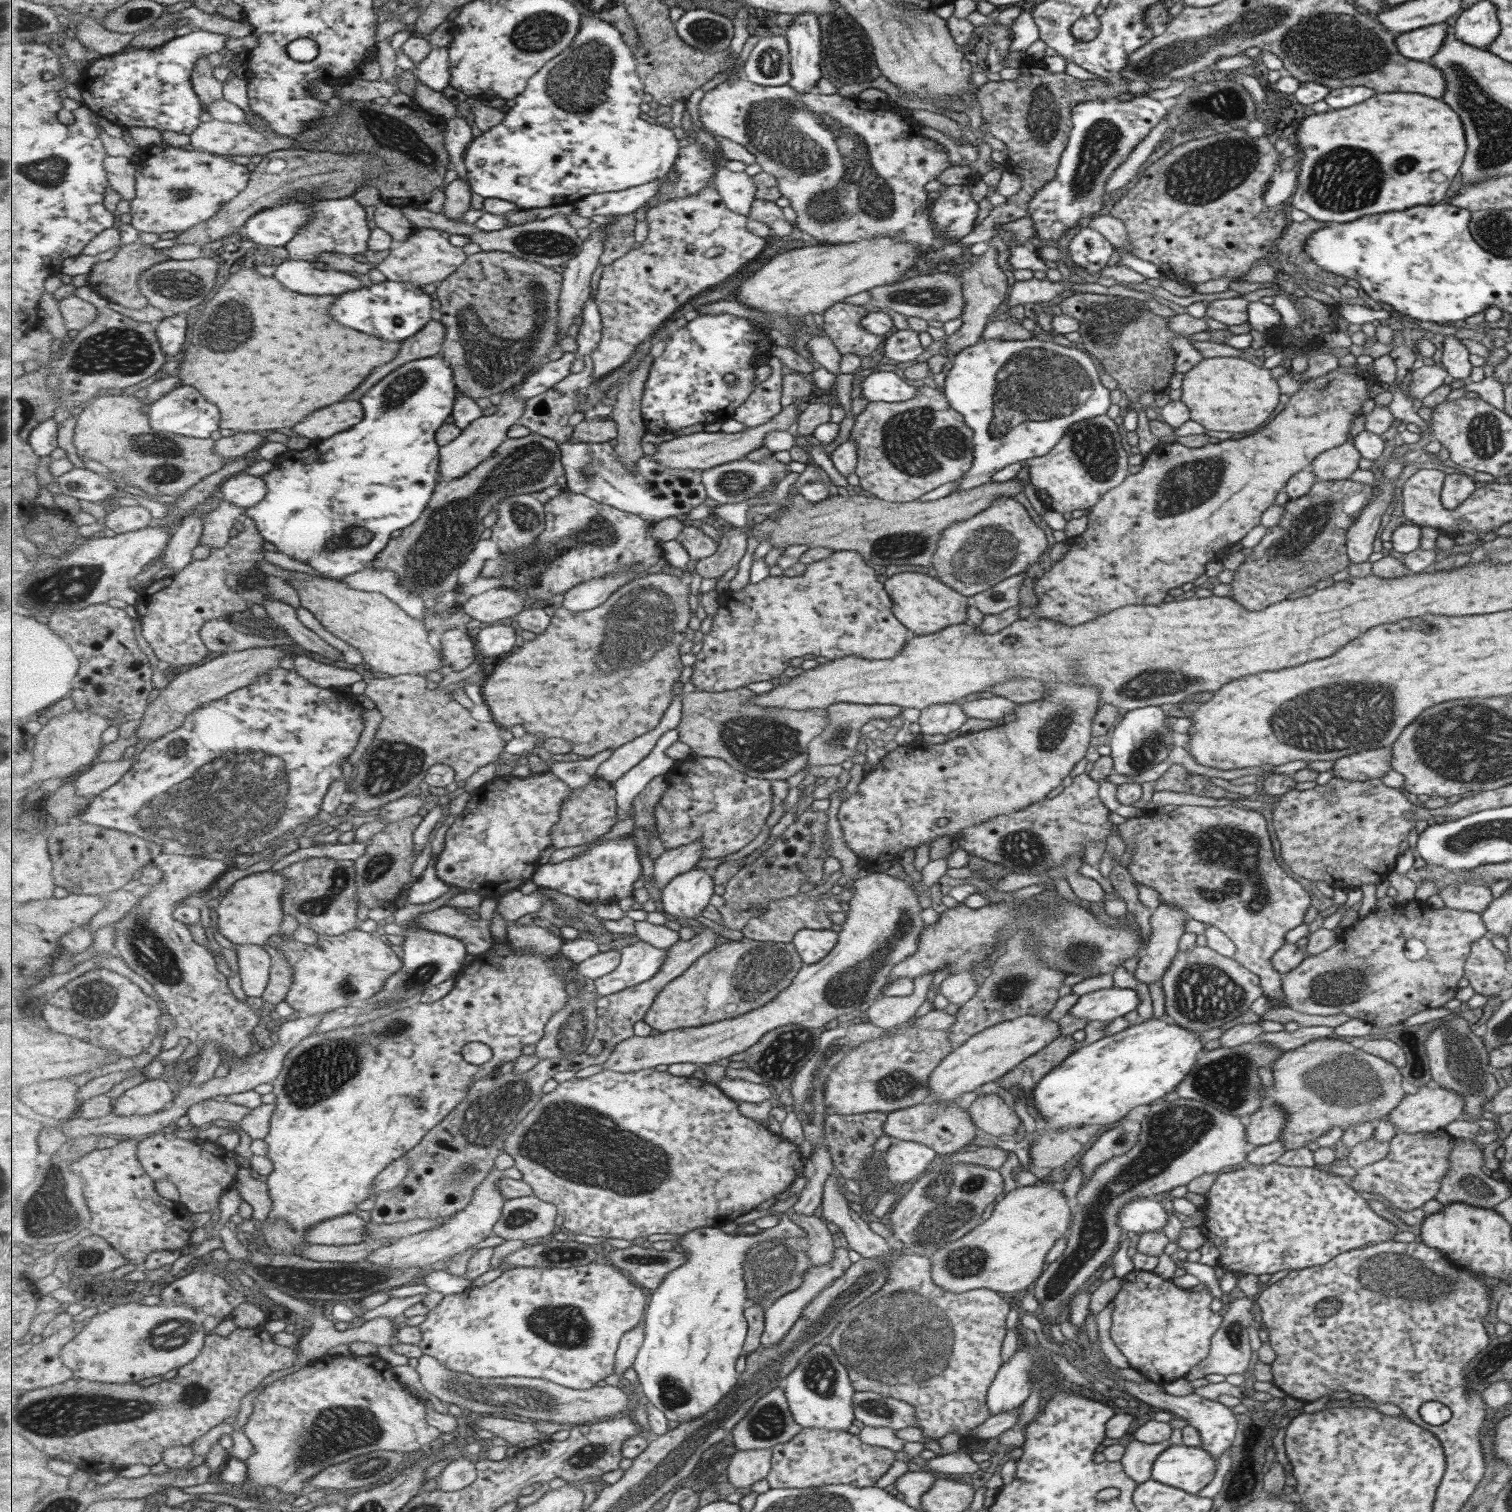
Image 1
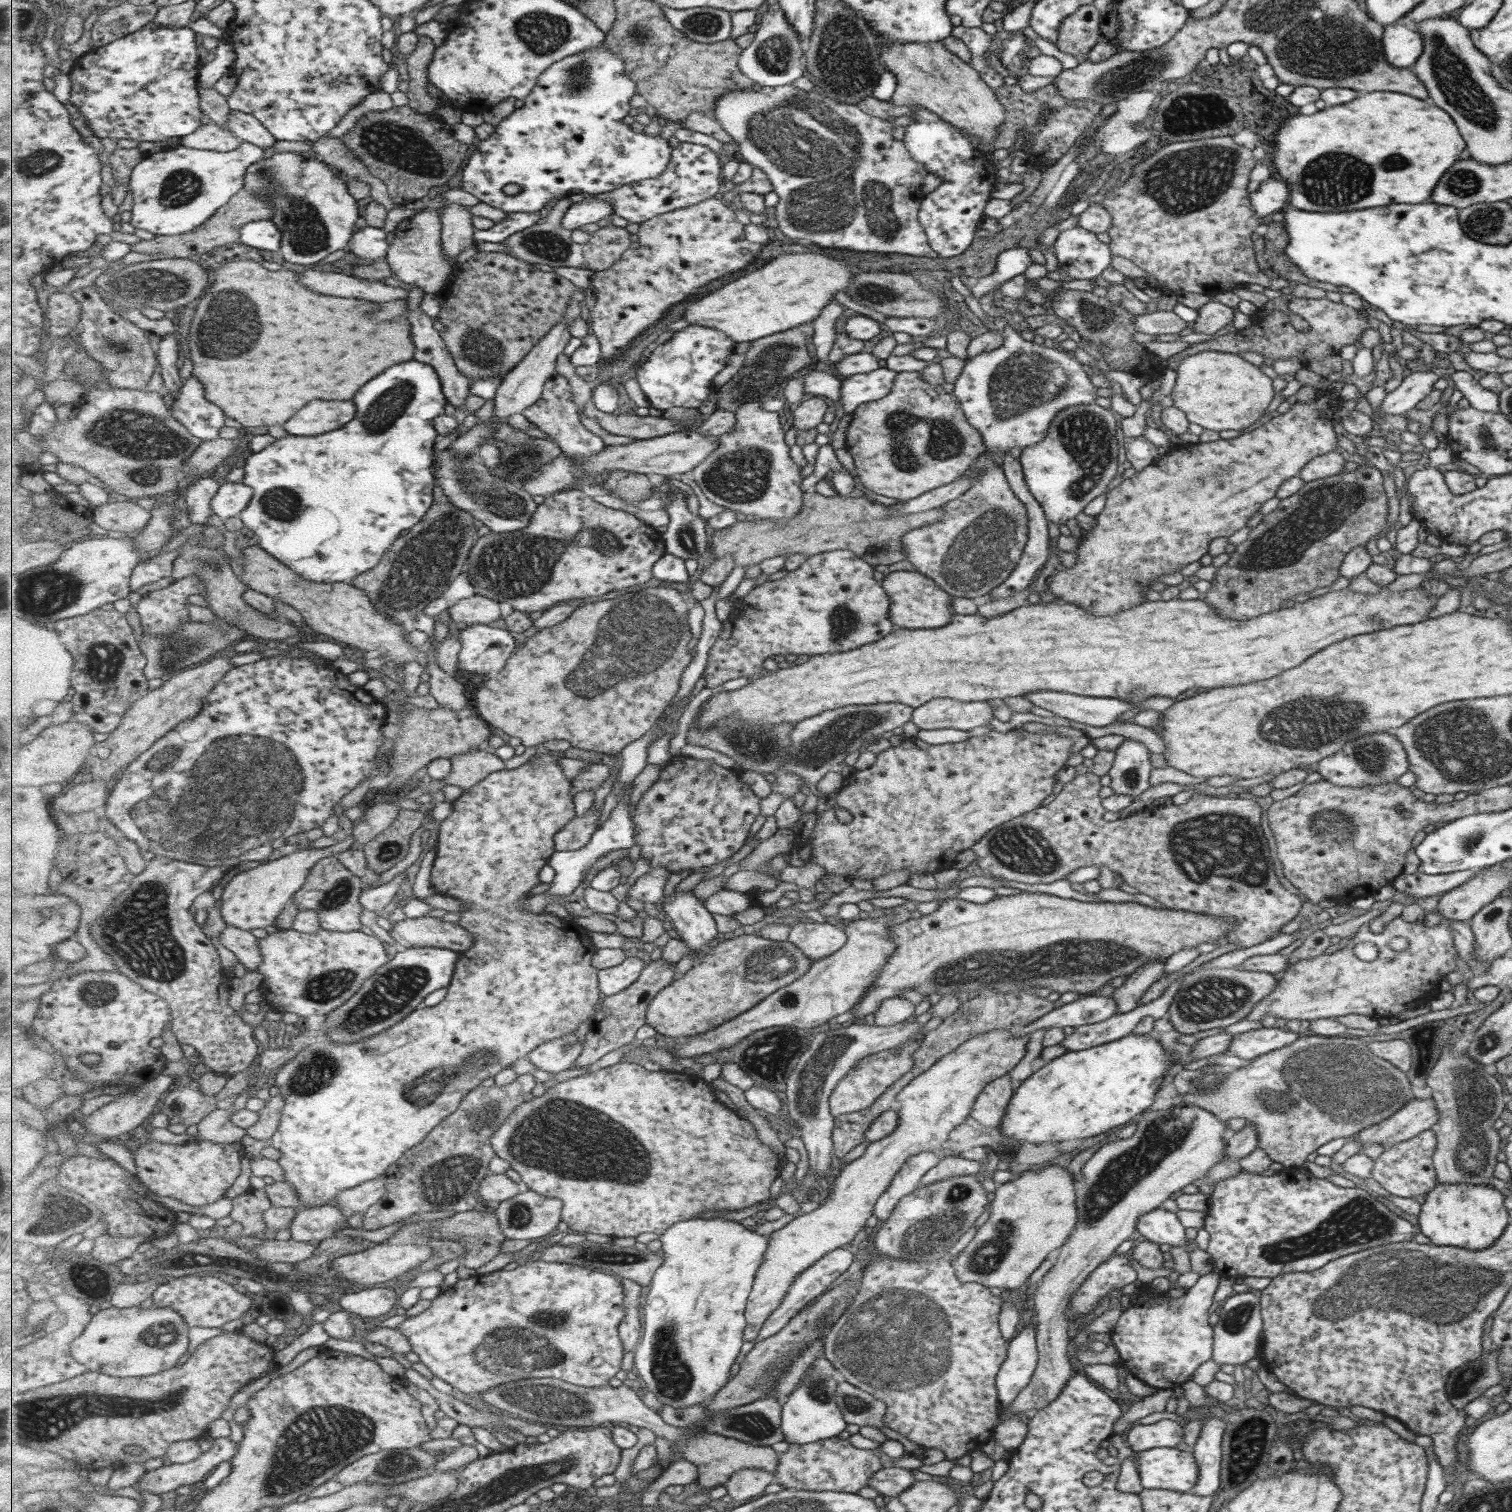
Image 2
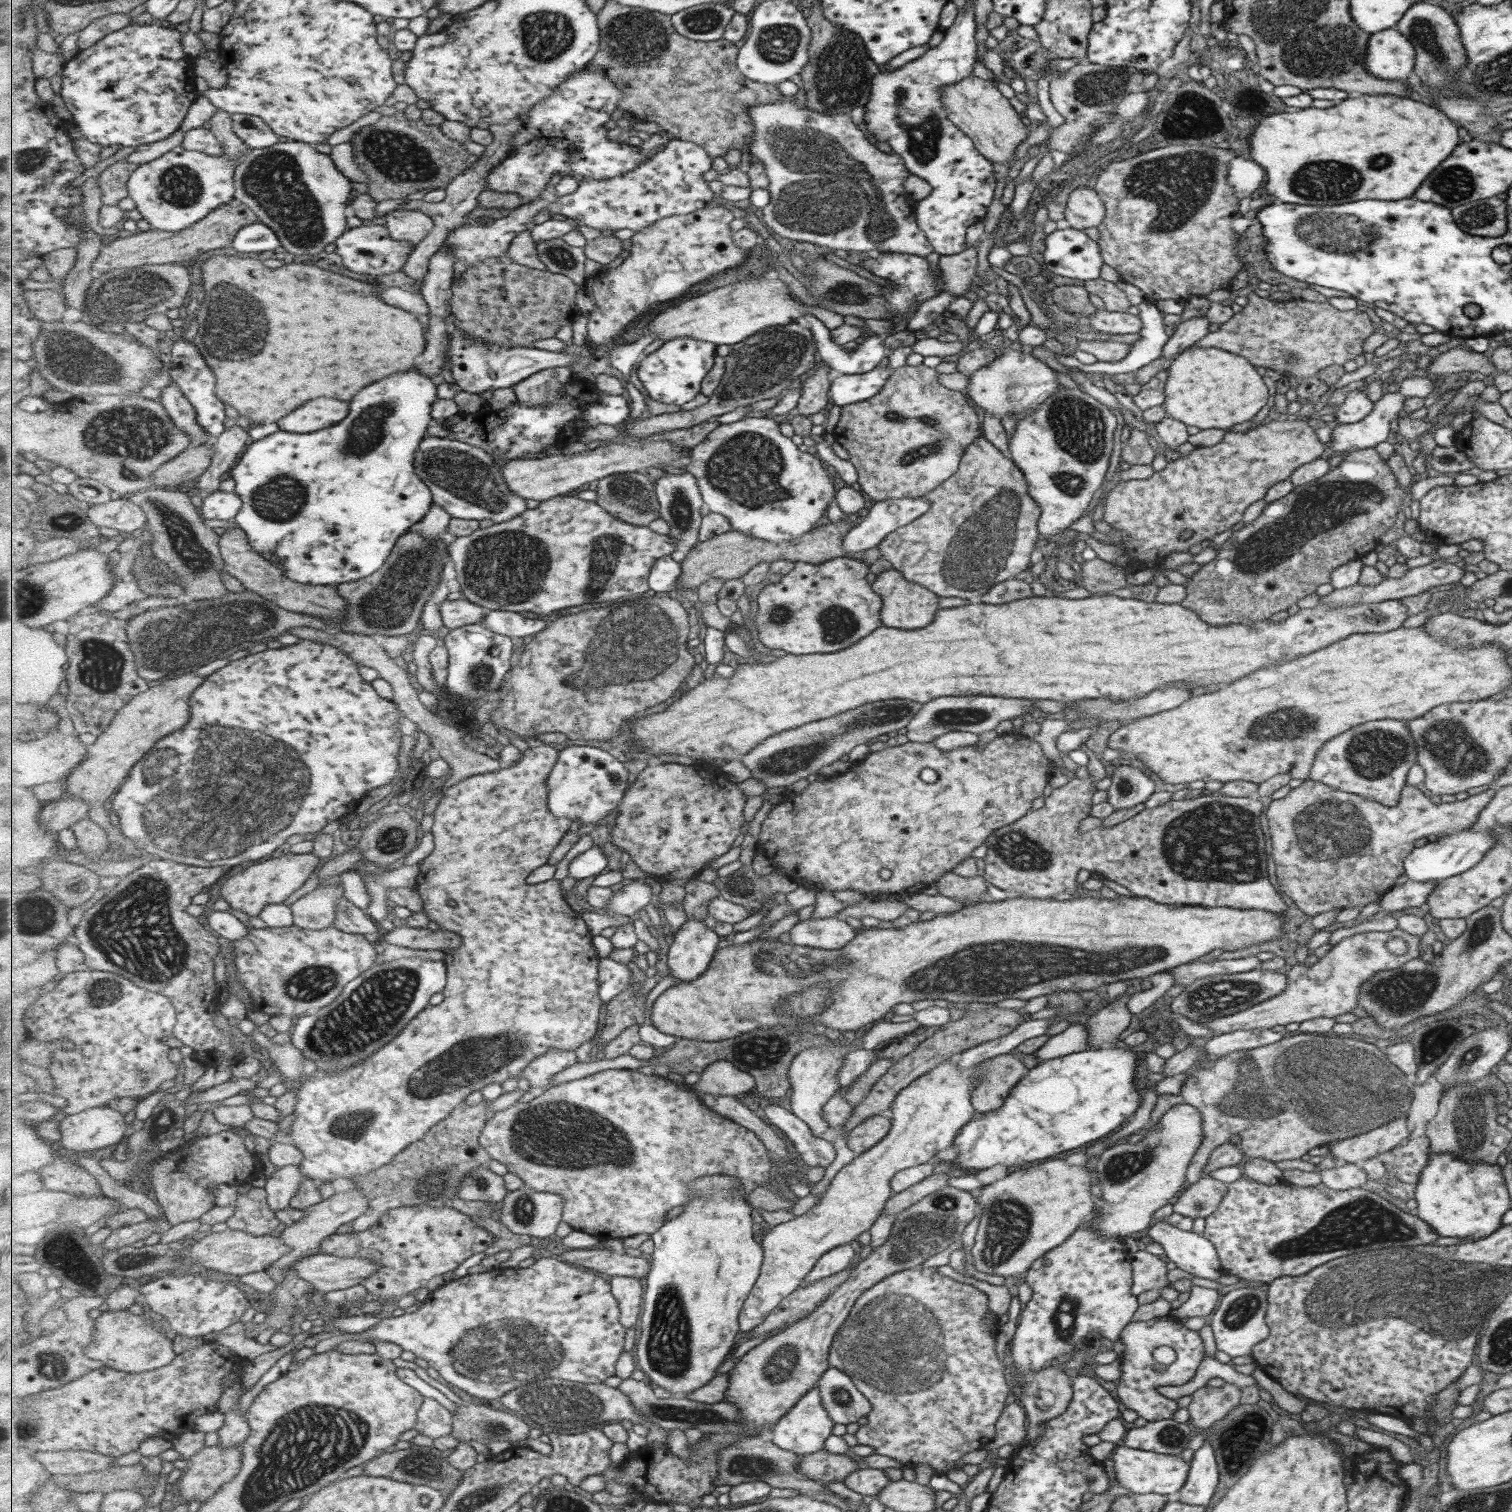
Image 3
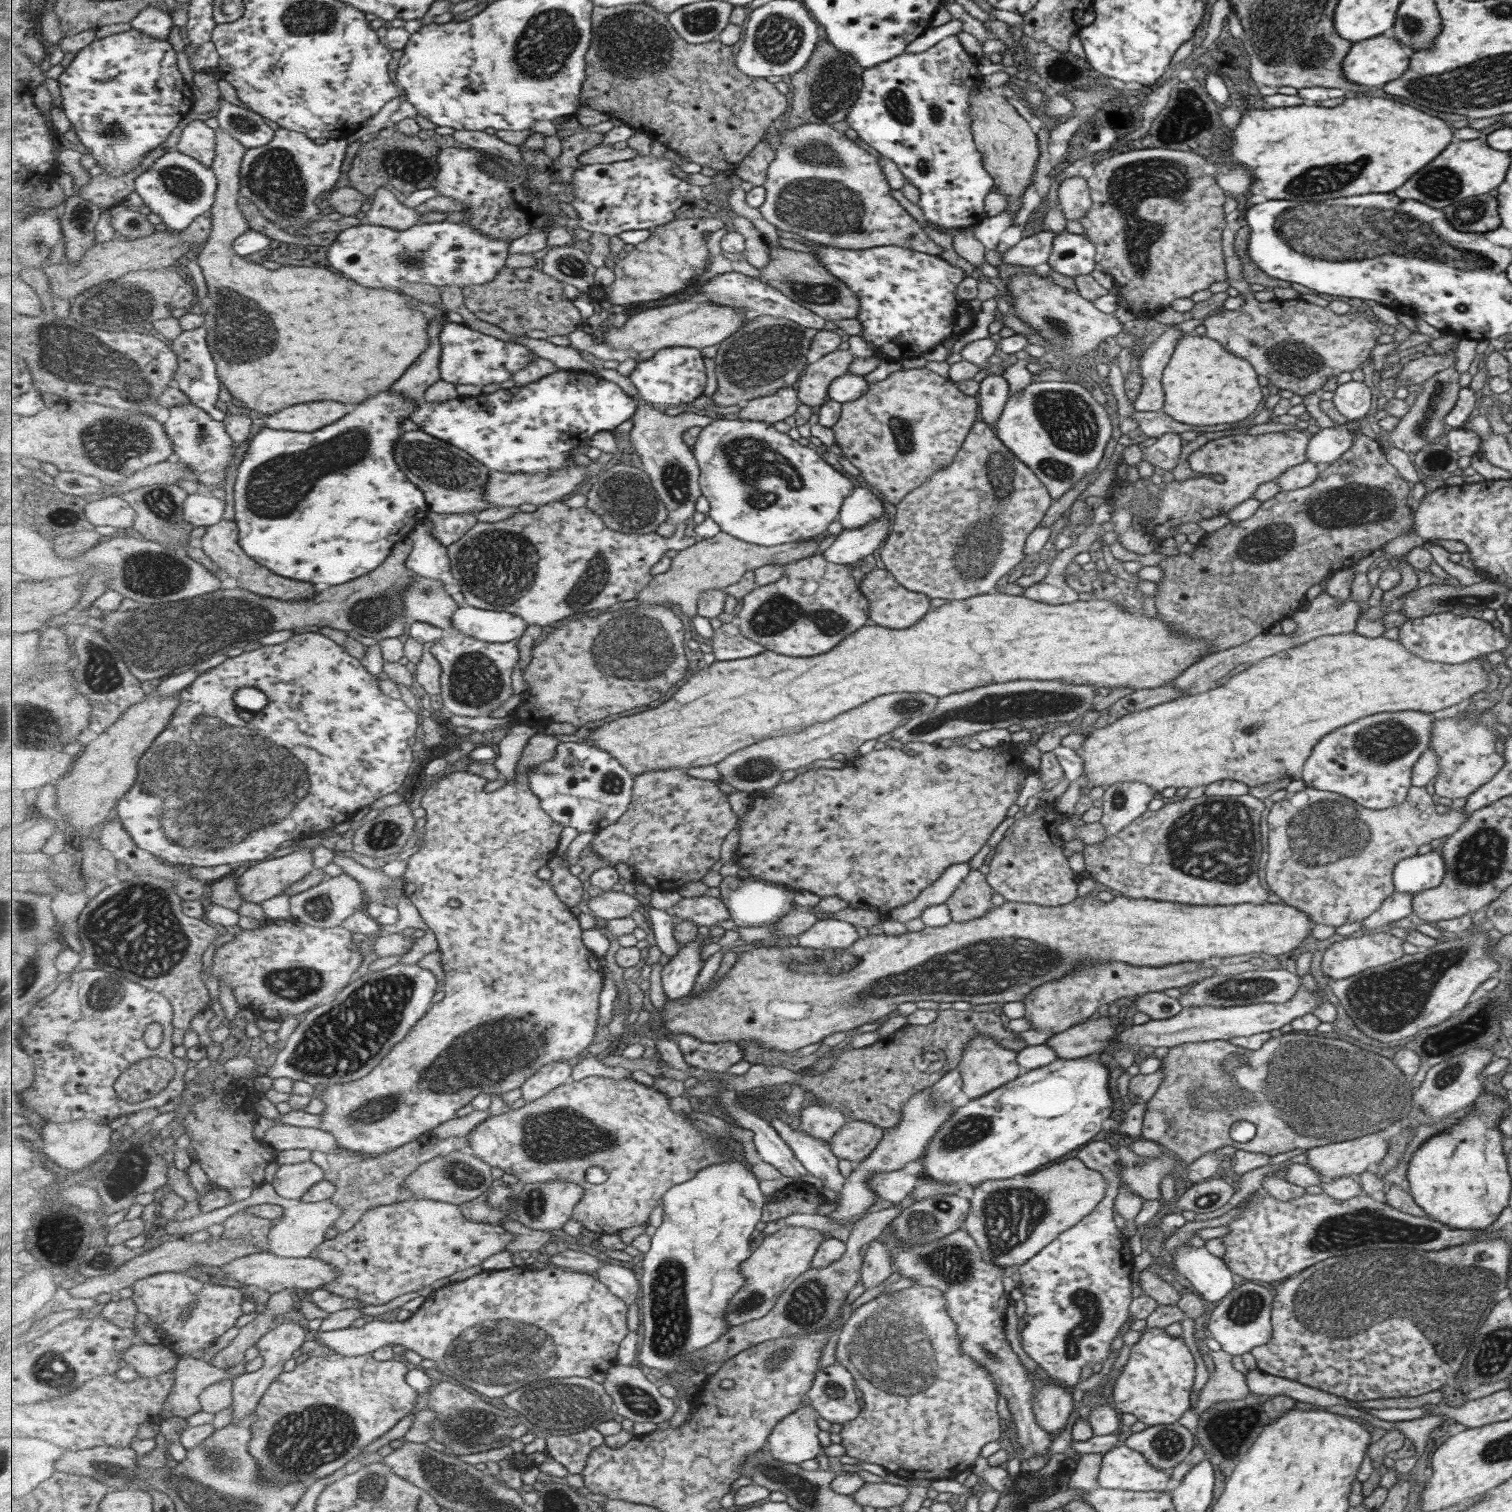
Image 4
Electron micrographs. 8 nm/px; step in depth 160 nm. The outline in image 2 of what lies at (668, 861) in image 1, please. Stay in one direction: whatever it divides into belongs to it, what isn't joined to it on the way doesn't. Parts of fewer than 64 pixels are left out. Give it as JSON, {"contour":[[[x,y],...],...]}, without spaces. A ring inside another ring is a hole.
{"contour":[[[666,866],[652,867],[647,873],[641,875],[627,891],[625,899],[631,898],[642,902],[652,902],[660,905],[664,899],[667,878],[675,873]]]}

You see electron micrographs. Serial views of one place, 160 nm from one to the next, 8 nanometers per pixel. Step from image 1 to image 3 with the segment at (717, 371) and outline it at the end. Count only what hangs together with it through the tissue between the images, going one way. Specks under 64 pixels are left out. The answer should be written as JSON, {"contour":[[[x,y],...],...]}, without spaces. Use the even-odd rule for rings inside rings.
{"contour":[[[692,336],[669,340],[655,352],[641,359],[636,374],[648,394],[665,404],[687,404],[697,394],[702,393],[702,384],[706,374],[716,363],[717,344],[699,340]]]}

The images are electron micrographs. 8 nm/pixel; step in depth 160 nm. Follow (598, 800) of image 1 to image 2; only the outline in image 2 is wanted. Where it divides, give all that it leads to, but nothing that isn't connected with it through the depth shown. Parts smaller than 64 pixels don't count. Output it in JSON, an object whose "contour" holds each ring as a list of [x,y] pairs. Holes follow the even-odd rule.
{"contour":[[[590,808],[583,816],[577,816],[567,826],[555,834],[555,851],[576,851],[589,844],[597,832],[600,811]]]}

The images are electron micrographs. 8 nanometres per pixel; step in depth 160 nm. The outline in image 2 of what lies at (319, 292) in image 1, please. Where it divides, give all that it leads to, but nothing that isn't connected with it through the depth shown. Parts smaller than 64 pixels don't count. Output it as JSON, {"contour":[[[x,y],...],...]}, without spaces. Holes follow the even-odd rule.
{"contour":[[[305,270],[303,284],[307,284],[311,290],[317,290],[321,294],[331,296],[343,296],[343,298],[361,298],[369,302],[393,302],[394,300],[406,300],[409,296],[407,290],[387,286],[382,280],[371,281],[359,278],[355,275],[345,275],[338,270],[323,271]]]}

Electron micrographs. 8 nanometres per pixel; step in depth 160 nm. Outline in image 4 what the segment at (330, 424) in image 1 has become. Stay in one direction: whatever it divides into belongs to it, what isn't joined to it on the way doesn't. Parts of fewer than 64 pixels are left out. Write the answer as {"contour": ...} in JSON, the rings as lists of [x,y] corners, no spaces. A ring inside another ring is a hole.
{"contour":[[[313,402],[313,404],[297,404],[293,408],[285,408],[273,414],[267,420],[267,426],[272,429],[285,429],[299,432],[315,432],[341,420],[349,414],[345,404],[339,402]]]}

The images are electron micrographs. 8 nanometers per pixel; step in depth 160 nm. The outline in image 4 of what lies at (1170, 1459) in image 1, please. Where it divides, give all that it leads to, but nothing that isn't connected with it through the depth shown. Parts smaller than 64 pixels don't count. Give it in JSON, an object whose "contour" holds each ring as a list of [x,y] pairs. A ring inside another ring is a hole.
{"contour":[[[1117,1446],[1097,1458],[1097,1485],[1100,1488],[1134,1492],[1166,1491],[1170,1472],[1155,1469],[1132,1449]]]}

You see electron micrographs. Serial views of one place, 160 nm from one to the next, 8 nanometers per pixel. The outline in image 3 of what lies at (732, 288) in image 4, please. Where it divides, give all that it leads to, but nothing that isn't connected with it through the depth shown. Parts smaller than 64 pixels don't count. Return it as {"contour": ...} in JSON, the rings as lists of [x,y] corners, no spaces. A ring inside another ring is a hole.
{"contour":[[[807,314],[803,315],[803,320],[809,324],[809,330],[816,342],[815,354],[818,361],[827,363],[834,375],[869,372],[887,355],[887,348],[880,335],[860,338],[855,348],[845,351],[831,340],[829,330],[816,317]]]}

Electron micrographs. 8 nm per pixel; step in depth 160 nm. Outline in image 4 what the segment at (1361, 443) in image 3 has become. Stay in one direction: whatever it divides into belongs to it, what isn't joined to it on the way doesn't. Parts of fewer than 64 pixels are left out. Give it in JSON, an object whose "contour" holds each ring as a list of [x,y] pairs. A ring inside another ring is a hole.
{"contour":[[[1354,421],[1336,424],[1333,428],[1323,428],[1308,438],[1305,449],[1307,462],[1321,464],[1332,463],[1351,446],[1351,438],[1357,432]]]}

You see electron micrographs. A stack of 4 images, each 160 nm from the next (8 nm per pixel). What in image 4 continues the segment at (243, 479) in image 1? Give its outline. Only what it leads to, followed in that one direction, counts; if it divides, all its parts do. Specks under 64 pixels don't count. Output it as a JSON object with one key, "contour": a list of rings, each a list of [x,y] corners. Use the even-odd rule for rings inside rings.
{"contour":[[[193,494],[185,504],[185,521],[195,527],[211,527],[219,524],[225,516],[225,500],[214,498],[210,494]]]}

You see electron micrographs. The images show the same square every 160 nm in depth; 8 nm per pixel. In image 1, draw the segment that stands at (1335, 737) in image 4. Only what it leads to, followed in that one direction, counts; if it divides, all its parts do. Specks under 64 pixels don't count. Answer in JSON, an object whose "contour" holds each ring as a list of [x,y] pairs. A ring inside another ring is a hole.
{"contour":[[[1386,747],[1354,752],[1335,759],[1331,775],[1349,781],[1380,778],[1391,771],[1391,759],[1392,752]]]}

